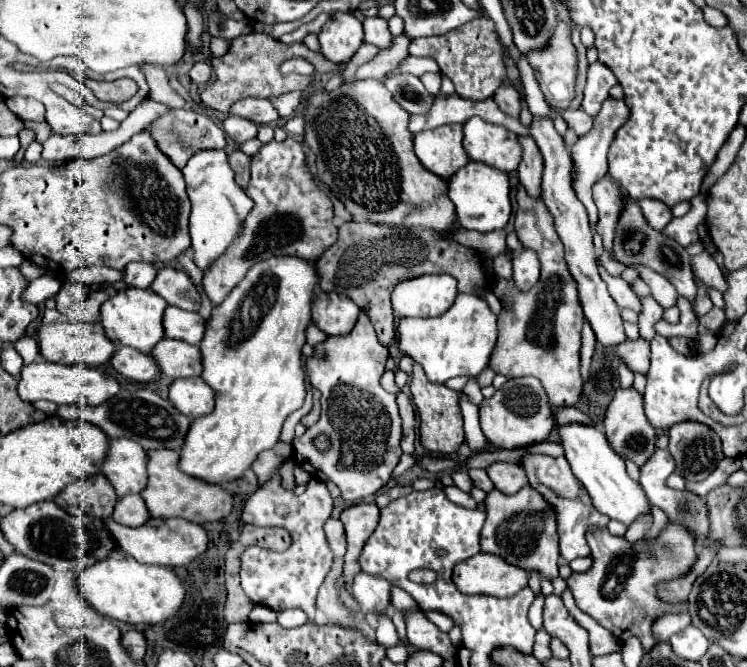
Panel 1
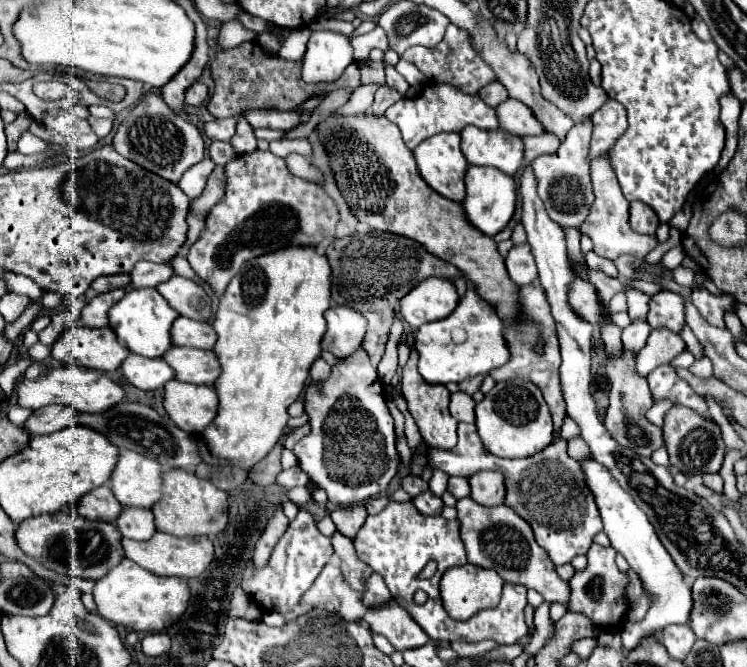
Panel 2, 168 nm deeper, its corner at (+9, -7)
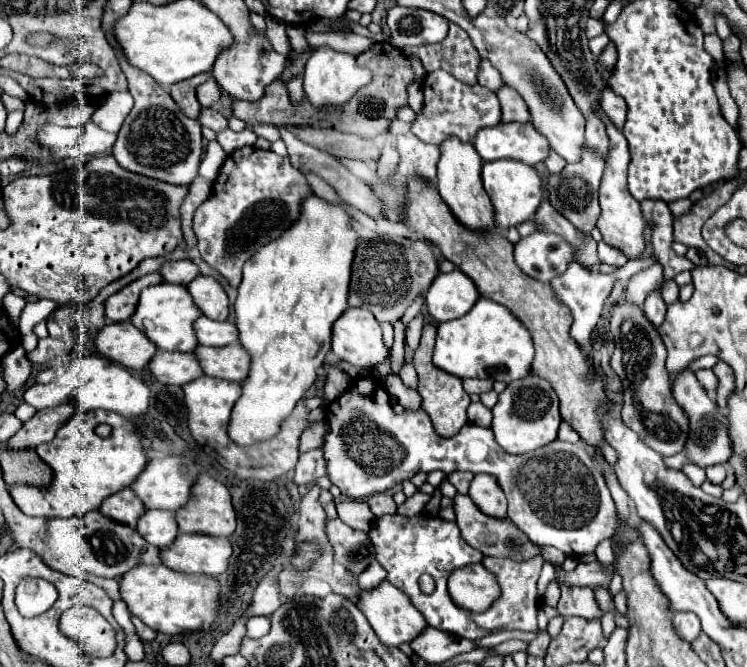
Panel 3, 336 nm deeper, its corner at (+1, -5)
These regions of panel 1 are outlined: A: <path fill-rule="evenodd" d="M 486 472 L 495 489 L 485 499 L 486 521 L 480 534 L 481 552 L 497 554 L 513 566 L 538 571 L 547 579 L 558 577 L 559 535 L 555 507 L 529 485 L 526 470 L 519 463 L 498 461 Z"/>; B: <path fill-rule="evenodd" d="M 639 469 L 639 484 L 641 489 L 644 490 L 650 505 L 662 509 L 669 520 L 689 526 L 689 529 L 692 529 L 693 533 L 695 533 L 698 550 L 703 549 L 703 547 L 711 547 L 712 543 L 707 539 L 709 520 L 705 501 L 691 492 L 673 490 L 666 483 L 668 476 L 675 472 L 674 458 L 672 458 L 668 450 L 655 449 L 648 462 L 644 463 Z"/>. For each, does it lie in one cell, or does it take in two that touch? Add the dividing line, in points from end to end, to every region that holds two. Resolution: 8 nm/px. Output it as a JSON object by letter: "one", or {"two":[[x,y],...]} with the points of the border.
{"A":{"two":[[528,485],[525,484],[514,493],[506,493],[500,489],[495,489]]},"B":"one"}

